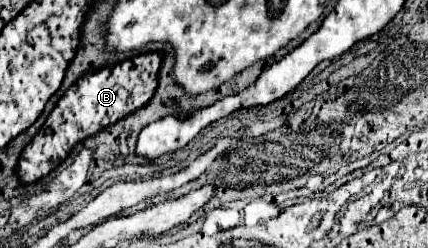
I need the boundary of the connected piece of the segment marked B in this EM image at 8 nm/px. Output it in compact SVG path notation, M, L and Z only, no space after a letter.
M144 53L134 59L122 61L118 65L92 71L84 75L82 79L78 79L52 109L54 121L48 125L50 129L40 131L24 147L18 167L16 167L16 177L20 185L40 181L70 155L76 143L82 143L84 139L100 133L108 125L114 125L116 121L124 119L126 115L146 105L158 85L158 69L160 69L160 55Z

